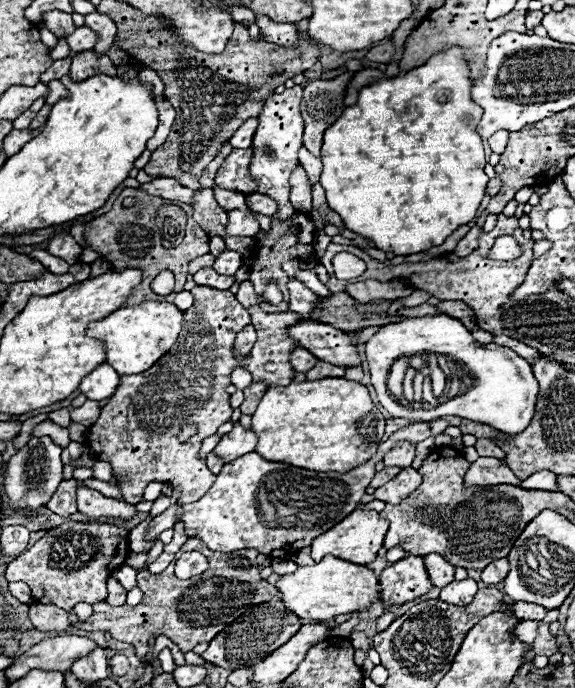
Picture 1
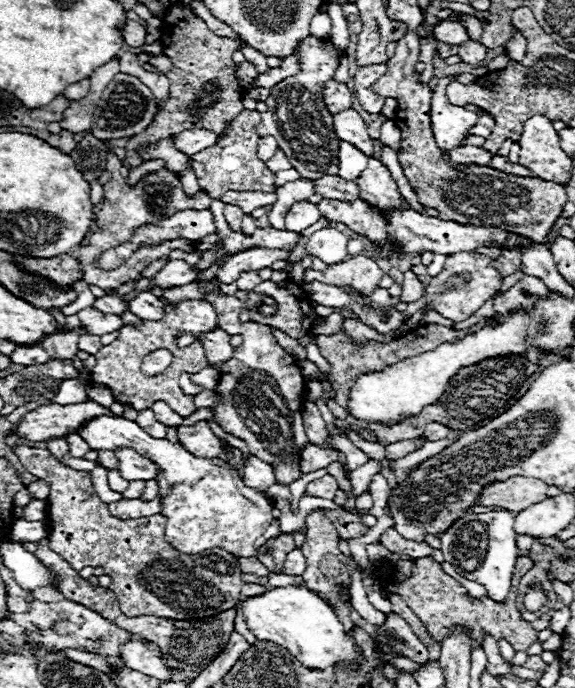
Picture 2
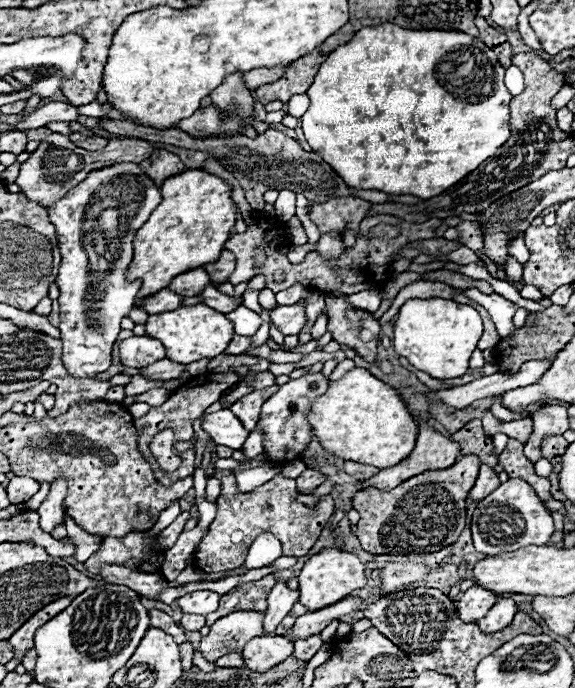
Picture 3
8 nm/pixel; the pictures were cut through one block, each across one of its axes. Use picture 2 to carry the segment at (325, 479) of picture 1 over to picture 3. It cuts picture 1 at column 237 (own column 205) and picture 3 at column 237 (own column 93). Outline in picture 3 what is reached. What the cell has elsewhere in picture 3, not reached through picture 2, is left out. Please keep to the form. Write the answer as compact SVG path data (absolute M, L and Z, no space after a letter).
M218 410L202 416L202 428L212 436L216 444L228 446L232 450L240 450L250 434L230 410Z

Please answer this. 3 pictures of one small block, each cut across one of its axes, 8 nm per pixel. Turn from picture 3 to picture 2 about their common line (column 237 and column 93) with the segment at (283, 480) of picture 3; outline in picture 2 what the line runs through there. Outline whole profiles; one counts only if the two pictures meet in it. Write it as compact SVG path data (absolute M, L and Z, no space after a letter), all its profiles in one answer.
M16 446L14 454L20 458L24 468L46 480L50 484L50 496L48 496L48 520L50 520L50 548L58 552L76 572L82 570L82 566L102 566L104 572L112 578L112 592L116 594L116 600L122 608L124 616L162 616L172 620L202 620L216 616L224 610L236 608L240 588L244 584L242 570L238 566L238 558L230 556L222 550L206 550L198 556L188 556L172 548L164 540L164 526L166 516L154 514L138 520L118 520L108 512L108 504L104 504L92 486L90 472L80 472L74 468L64 466L60 460L56 460L48 450L42 448L30 448L30 446Z

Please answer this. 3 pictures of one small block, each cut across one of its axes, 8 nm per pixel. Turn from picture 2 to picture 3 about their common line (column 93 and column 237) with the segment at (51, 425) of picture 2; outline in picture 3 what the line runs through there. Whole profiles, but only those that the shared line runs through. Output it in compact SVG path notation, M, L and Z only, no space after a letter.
M272 384L264 390L256 390L256 392L250 392L248 396L240 398L238 402L234 402L230 406L230 410L234 412L234 416L242 422L242 426L252 432L258 424L258 418L260 418L260 410L262 410L262 404L268 400L268 396L272 396L272 392L276 392L278 384Z

